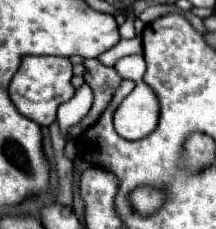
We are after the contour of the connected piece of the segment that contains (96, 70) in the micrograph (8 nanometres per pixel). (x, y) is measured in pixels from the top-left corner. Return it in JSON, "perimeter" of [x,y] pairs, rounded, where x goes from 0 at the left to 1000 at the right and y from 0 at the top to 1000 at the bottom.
{"perimeter":[[[394,262],[394,306],[403,306],[394,358],[421,376],[440,437],[431,437],[412,498],[356,550],[319,559],[319,603],[356,603],[384,568],[403,568],[412,550],[431,550],[458,524],[477,480],[505,463],[532,393],[551,384],[551,358],[569,358],[569,341],[551,332],[551,314],[532,297],[477,288],[458,262]]]}

